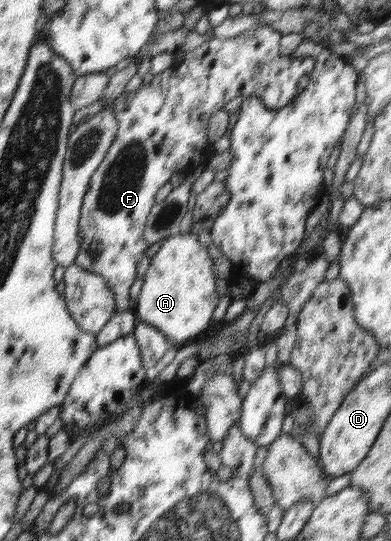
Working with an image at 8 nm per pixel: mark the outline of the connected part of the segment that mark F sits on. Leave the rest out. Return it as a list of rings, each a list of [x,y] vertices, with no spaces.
[[[259,26],[247,33],[242,33],[237,37],[232,37],[231,39],[221,39],[220,37],[211,36],[208,38],[203,45],[197,47],[197,49],[192,49],[186,52],[186,56],[180,61],[176,62],[175,66],[169,71],[163,71],[162,73],[155,74],[153,80],[150,83],[143,84],[139,89],[131,93],[123,93],[112,104],[111,109],[113,109],[113,115],[117,119],[117,134],[115,134],[115,140],[113,144],[109,147],[106,156],[103,161],[99,164],[99,167],[95,170],[92,175],[91,181],[89,182],[89,189],[85,193],[83,201],[83,209],[81,209],[81,215],[79,220],[79,233],[81,236],[80,250],[76,255],[74,264],[82,267],[85,271],[91,273],[102,275],[109,287],[114,293],[115,301],[115,312],[122,311],[134,311],[135,302],[131,301],[129,298],[129,289],[135,279],[135,272],[137,271],[137,266],[144,256],[145,250],[149,247],[148,243],[144,240],[143,230],[146,226],[146,220],[149,216],[153,205],[155,205],[155,196],[157,190],[163,187],[167,182],[169,182],[170,177],[173,177],[175,173],[183,173],[185,167],[191,167],[196,171],[207,167],[209,159],[212,155],[212,145],[207,139],[207,126],[209,125],[209,119],[219,111],[223,110],[223,106],[230,102],[231,100],[243,96],[243,97],[259,97],[263,101],[264,105],[269,108],[280,108],[281,106],[288,105],[295,97],[301,93],[303,89],[308,85],[310,81],[310,76],[315,66],[314,57],[299,57],[295,59],[290,59],[287,61],[282,60],[282,55],[279,51],[280,39],[282,33],[275,31],[271,26]]]

